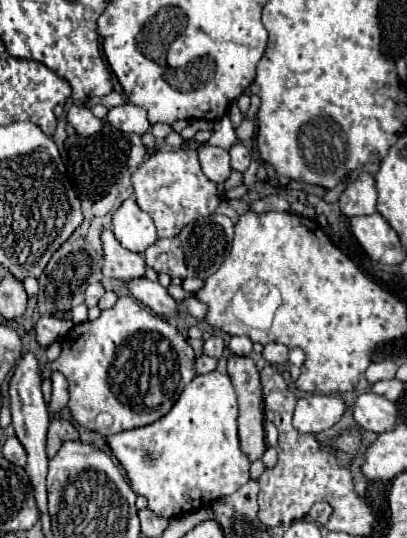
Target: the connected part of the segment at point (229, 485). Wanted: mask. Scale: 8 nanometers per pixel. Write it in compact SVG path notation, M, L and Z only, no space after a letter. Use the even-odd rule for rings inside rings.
M217 370L209 374L199 374L185 386L183 394L175 402L175 406L157 422L125 430L113 436L107 436L105 442L121 462L127 472L129 486L135 494L141 494L149 502L149 510L161 518L173 518L185 514L193 508L209 506L215 500L233 494L243 482L249 480L251 460L243 454L237 436L237 398L227 374Z

